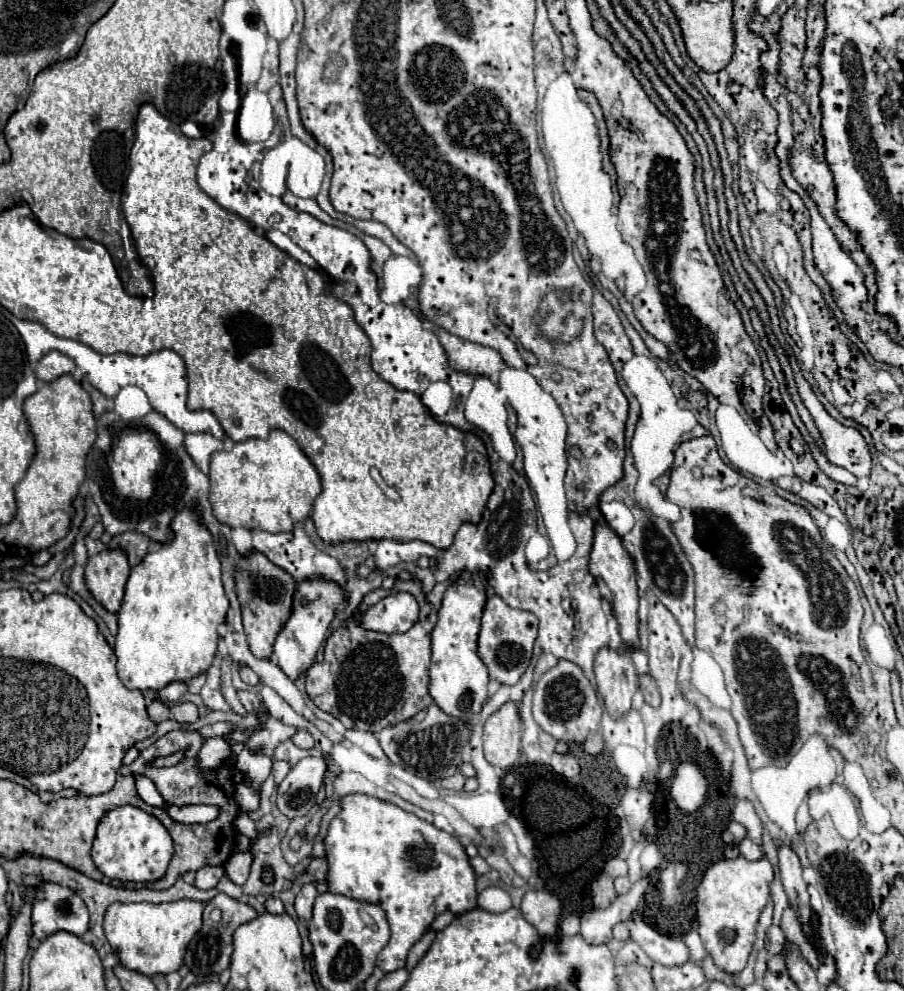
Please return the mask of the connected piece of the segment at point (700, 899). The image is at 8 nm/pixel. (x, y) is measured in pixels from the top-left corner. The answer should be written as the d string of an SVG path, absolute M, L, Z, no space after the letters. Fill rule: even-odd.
M740 855L709 865L698 884L695 899L698 934L714 964L728 974L736 974L746 966L754 944L758 916L764 910L764 904L770 900L770 882L772 864L768 858L750 861Z

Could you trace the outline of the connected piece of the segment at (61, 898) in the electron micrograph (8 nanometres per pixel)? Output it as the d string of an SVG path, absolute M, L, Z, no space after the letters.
M46 884L36 890L32 908L32 930L38 940L66 930L82 936L88 930L88 910L82 898L70 888Z

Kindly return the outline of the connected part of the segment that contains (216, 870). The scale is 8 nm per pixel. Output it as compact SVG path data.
M202 866L196 872L196 882L194 886L200 890L210 890L218 884L218 880L224 876L224 868L222 866Z

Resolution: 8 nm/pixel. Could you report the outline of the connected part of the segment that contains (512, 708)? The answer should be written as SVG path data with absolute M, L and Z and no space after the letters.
M514 702L502 704L484 724L486 760L500 768L510 768L520 756L520 716Z

